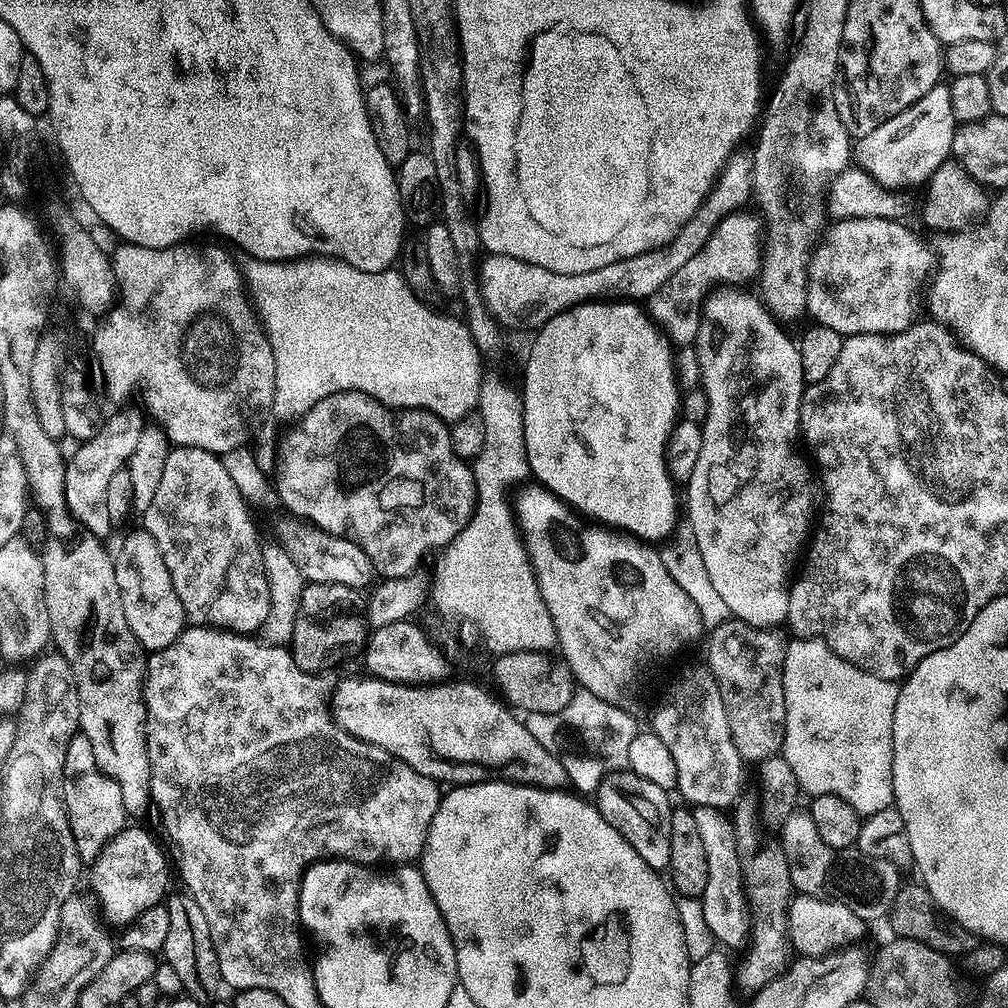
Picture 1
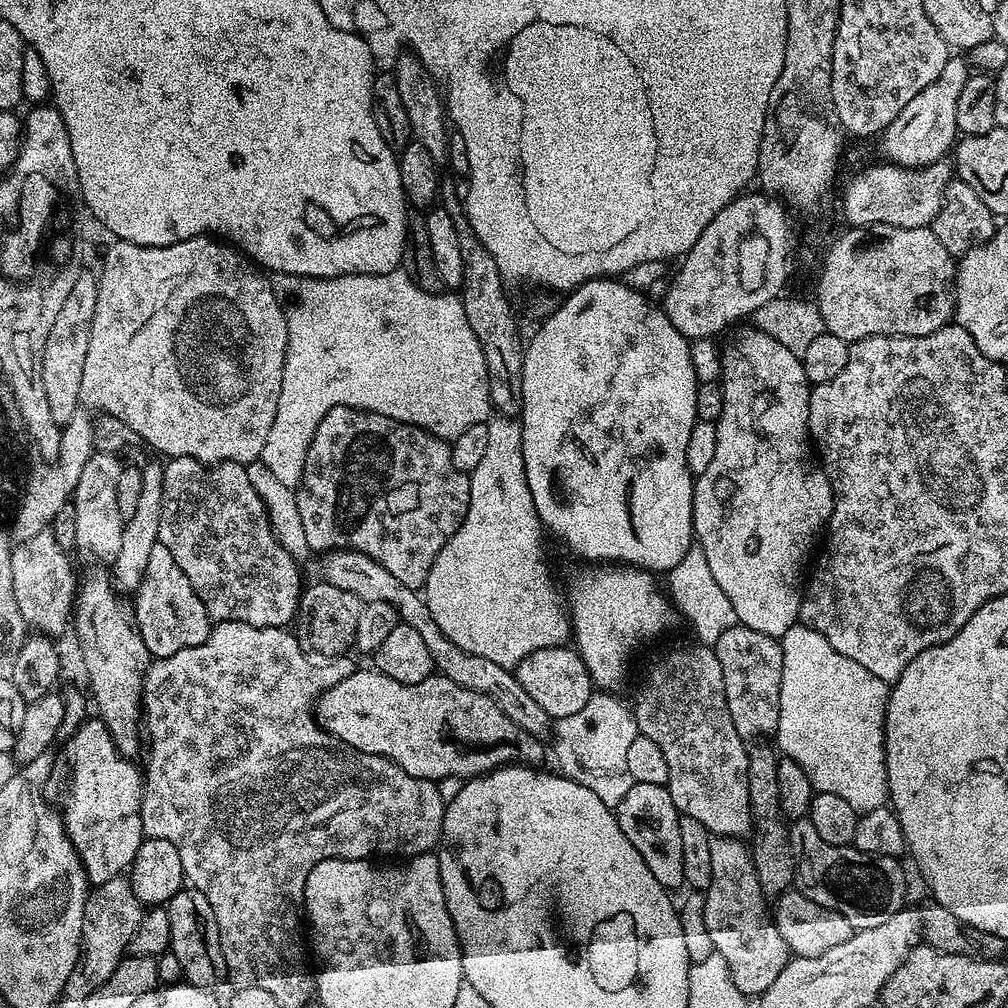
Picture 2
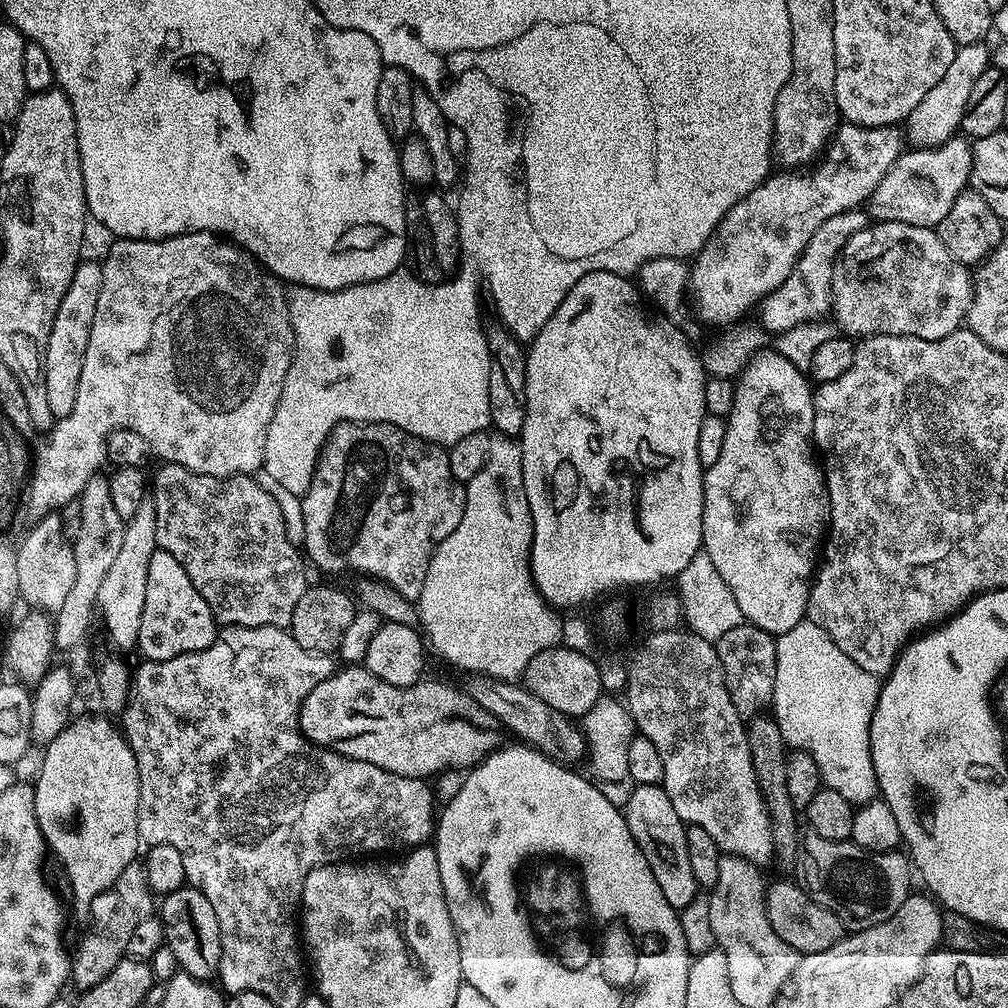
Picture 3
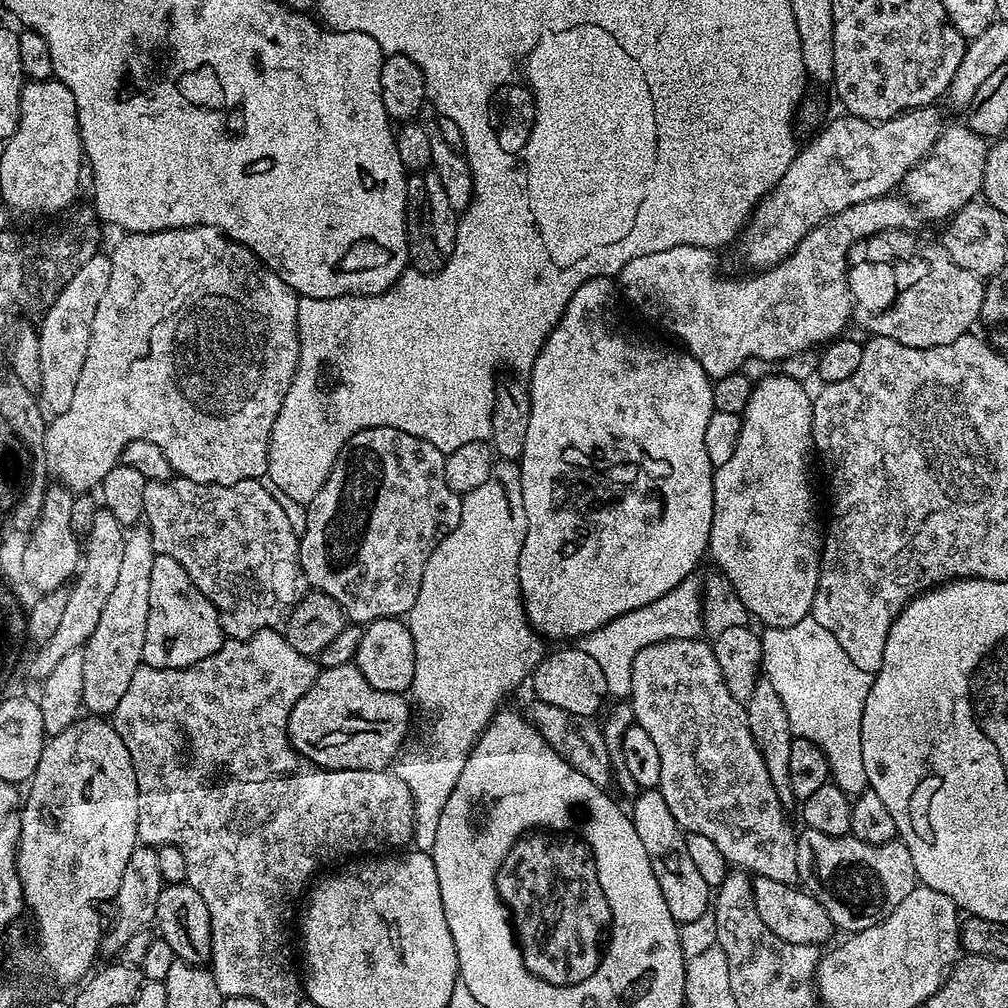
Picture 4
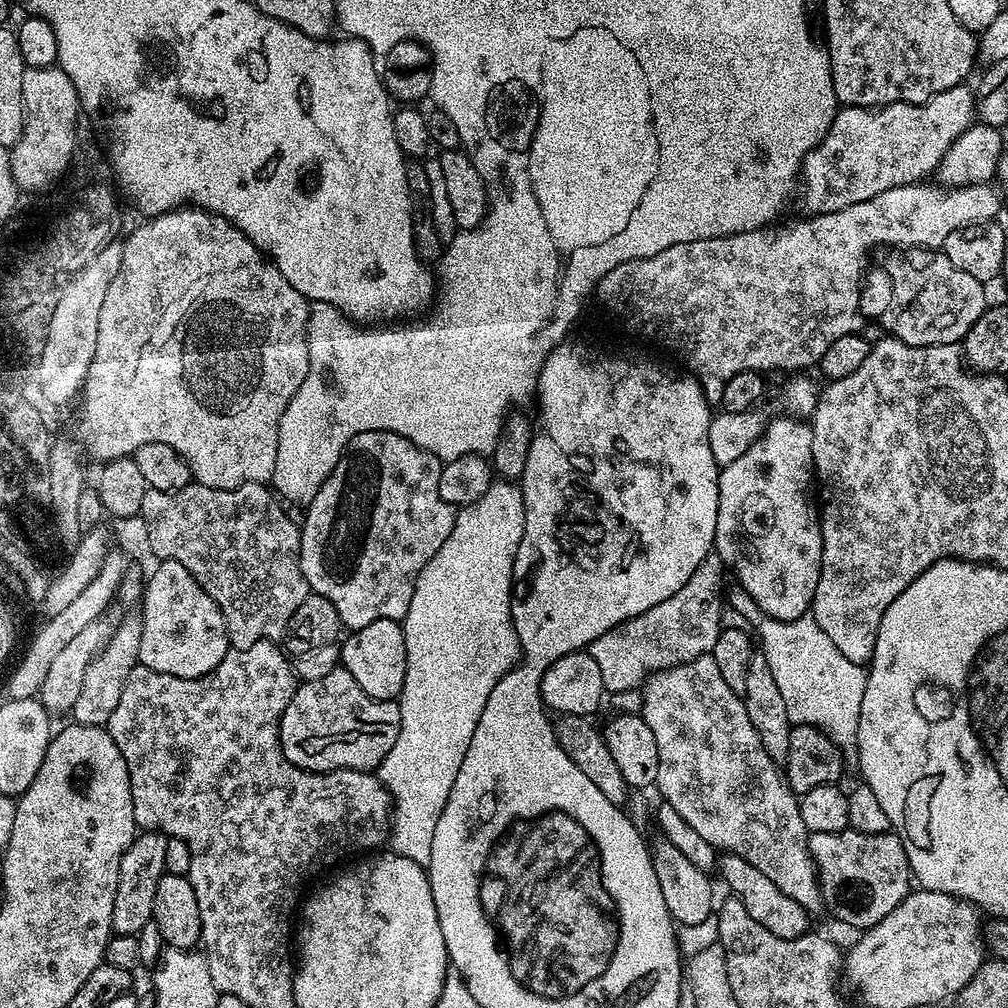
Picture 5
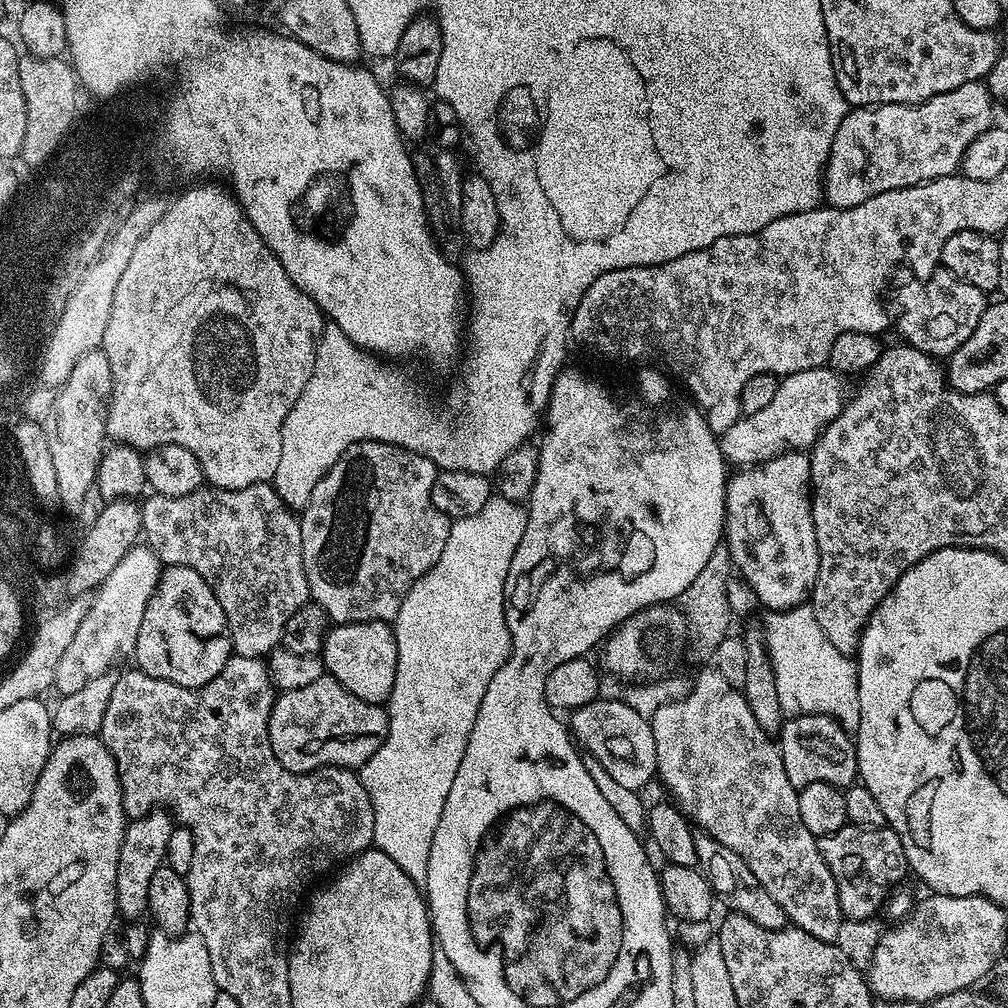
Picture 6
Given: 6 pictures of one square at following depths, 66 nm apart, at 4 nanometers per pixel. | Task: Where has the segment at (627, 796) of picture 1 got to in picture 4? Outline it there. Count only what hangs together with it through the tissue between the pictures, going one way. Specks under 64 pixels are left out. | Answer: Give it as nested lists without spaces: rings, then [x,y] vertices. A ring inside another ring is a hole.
[[[640,790],[637,793],[630,815],[634,830],[638,830],[638,839],[642,841],[646,854],[650,854],[650,866],[654,866],[654,878],[658,878],[662,898],[666,898],[666,906],[677,924],[693,922],[709,911],[710,889],[686,851],[686,833],[674,814],[670,814],[670,806],[666,806],[666,798],[662,798],[659,790]]]

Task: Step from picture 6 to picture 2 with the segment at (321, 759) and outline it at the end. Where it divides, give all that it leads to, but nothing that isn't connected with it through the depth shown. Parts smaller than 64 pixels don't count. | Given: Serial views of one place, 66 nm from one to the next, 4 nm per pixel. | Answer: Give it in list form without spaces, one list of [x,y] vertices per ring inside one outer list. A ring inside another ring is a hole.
[[[352,670],[346,678],[342,678],[342,682],[325,688],[316,701],[314,711],[320,727],[339,738],[343,744],[349,744],[354,750],[362,750],[366,754],[385,756],[387,760],[402,766],[406,774],[423,780],[443,782],[447,776],[483,776],[485,772],[509,764],[543,765],[541,737],[531,736],[510,722],[510,718],[506,718],[506,714],[502,714],[500,707],[486,694],[466,690],[466,686],[458,686],[458,682],[450,682],[450,678],[439,674],[427,676],[422,682],[407,684],[390,678],[384,672]]]

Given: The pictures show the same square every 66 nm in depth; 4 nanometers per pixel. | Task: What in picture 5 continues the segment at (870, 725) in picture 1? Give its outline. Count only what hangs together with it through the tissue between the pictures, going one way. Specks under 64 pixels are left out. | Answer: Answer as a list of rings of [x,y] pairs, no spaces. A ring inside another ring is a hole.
[[[743,588],[727,589],[726,604],[729,609],[748,620],[749,625],[760,635],[759,651],[763,652],[770,671],[778,681],[778,690],[786,701],[786,714],[793,725],[809,724],[822,730],[840,749],[843,759],[857,759],[858,722],[862,714],[862,694],[866,694],[868,674],[863,664],[850,662],[830,638],[818,626],[811,615],[793,620],[775,620],[746,594]]]

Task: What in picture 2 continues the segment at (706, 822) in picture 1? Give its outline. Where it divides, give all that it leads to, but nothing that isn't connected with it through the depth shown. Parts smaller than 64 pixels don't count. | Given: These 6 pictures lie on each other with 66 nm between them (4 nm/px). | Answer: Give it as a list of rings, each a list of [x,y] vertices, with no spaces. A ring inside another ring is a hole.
[[[712,836],[710,842],[710,886],[704,892],[706,931],[718,955],[726,958],[730,970],[730,978],[741,994],[747,998],[759,998],[782,974],[788,965],[790,953],[786,942],[782,942],[782,934],[778,934],[775,923],[770,919],[770,904],[766,899],[762,886],[758,882],[758,874],[754,870],[754,862],[749,845],[735,836]]]

